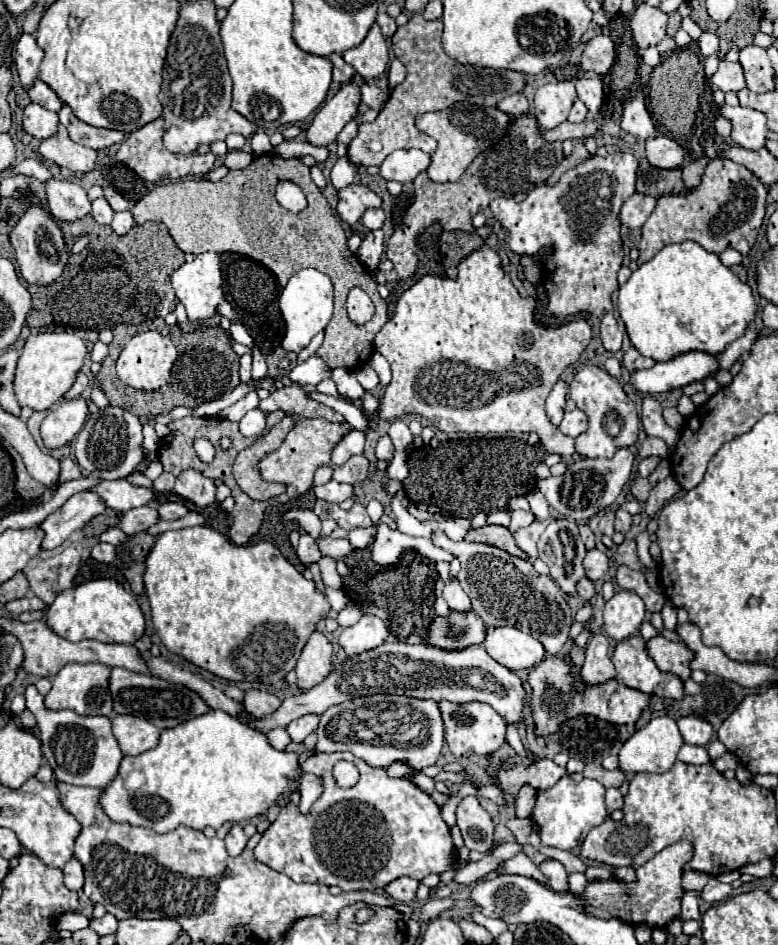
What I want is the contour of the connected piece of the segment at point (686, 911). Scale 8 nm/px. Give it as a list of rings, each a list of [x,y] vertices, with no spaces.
[[[685,892],[681,898],[681,920],[699,920],[699,916],[697,892]]]

